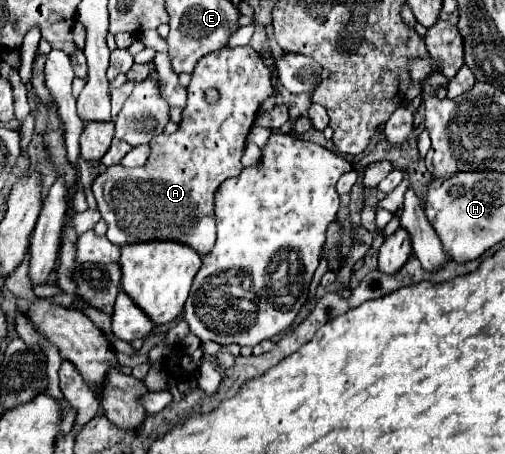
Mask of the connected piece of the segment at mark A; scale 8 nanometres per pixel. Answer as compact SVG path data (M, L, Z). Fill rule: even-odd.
M251 46L223 48L203 56L193 74L191 84L187 86L187 106L183 108L183 120L175 134L159 134L151 140L151 156L145 166L125 168L121 164L109 166L93 180L93 194L97 198L97 206L101 218L107 222L107 238L117 244L133 244L147 242L155 238L171 238L177 242L185 242L195 246L199 254L207 254L215 244L215 214L213 214L213 194L221 182L231 176L237 176L241 166L241 156L245 150L247 134L255 122L261 102L273 92L271 88L271 72L263 66L257 52ZM215 88L219 92L217 102L207 102L205 92Z

